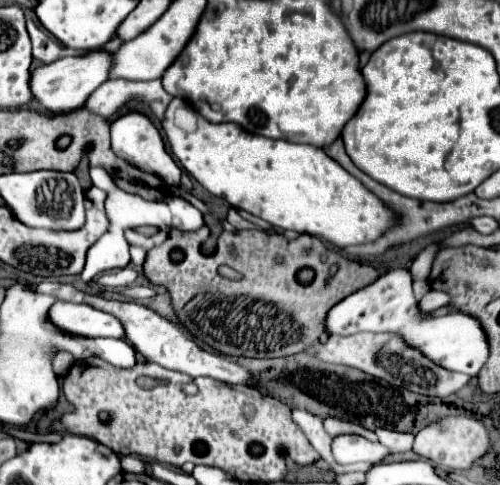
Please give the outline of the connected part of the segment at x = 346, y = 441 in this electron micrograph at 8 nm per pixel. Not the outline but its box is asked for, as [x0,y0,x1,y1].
[333,435,391,465]

